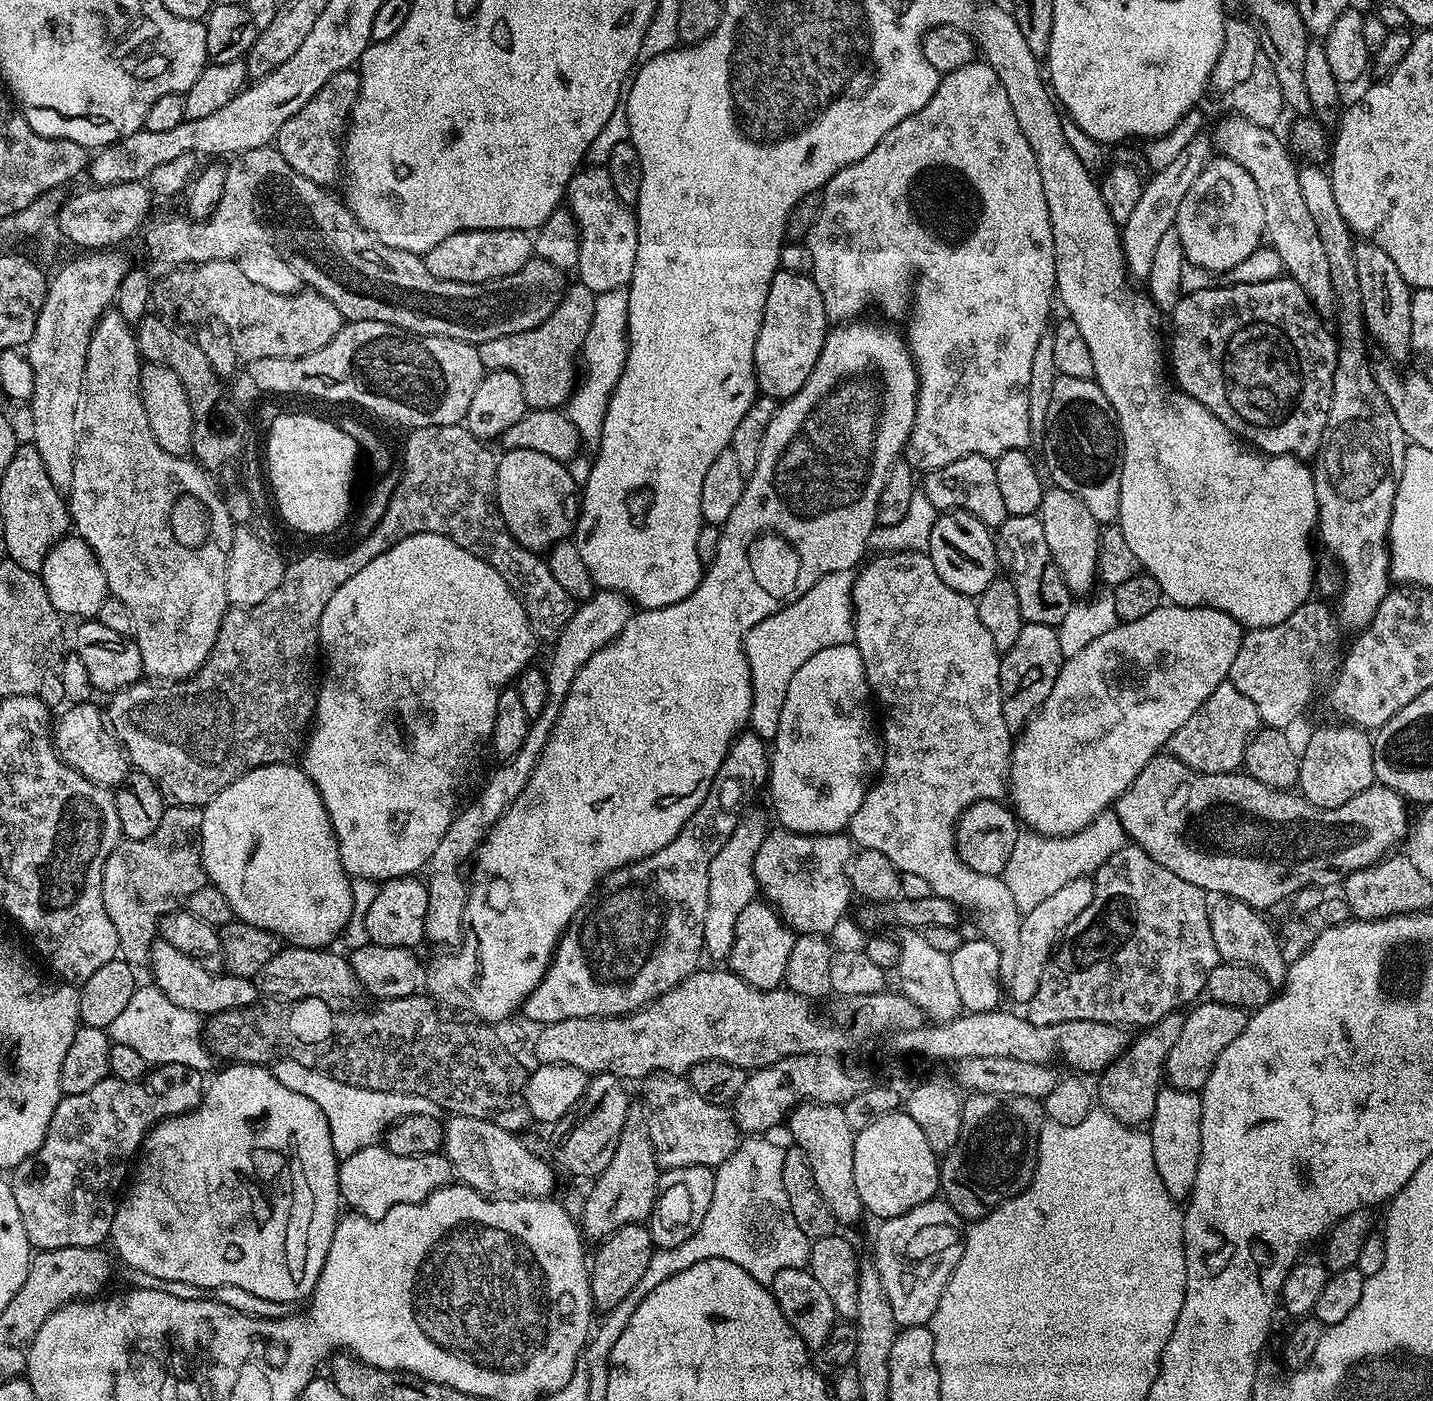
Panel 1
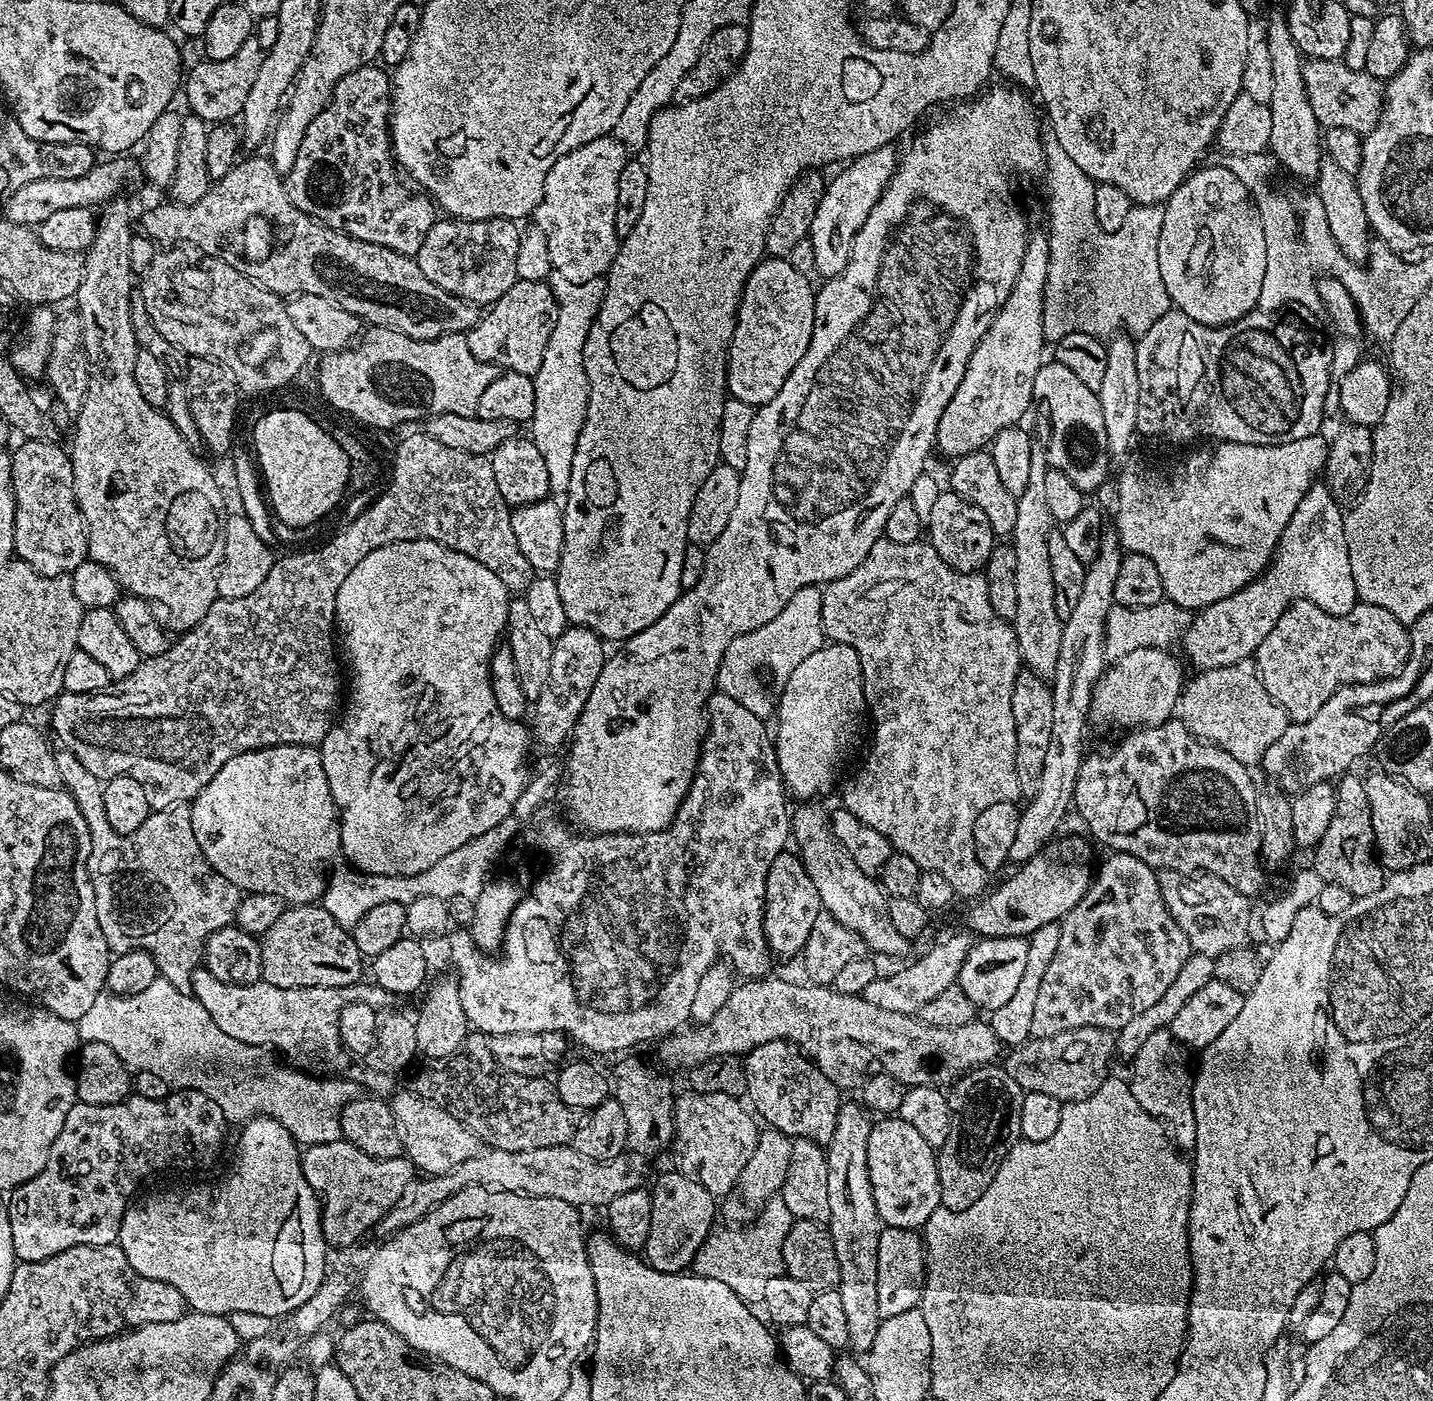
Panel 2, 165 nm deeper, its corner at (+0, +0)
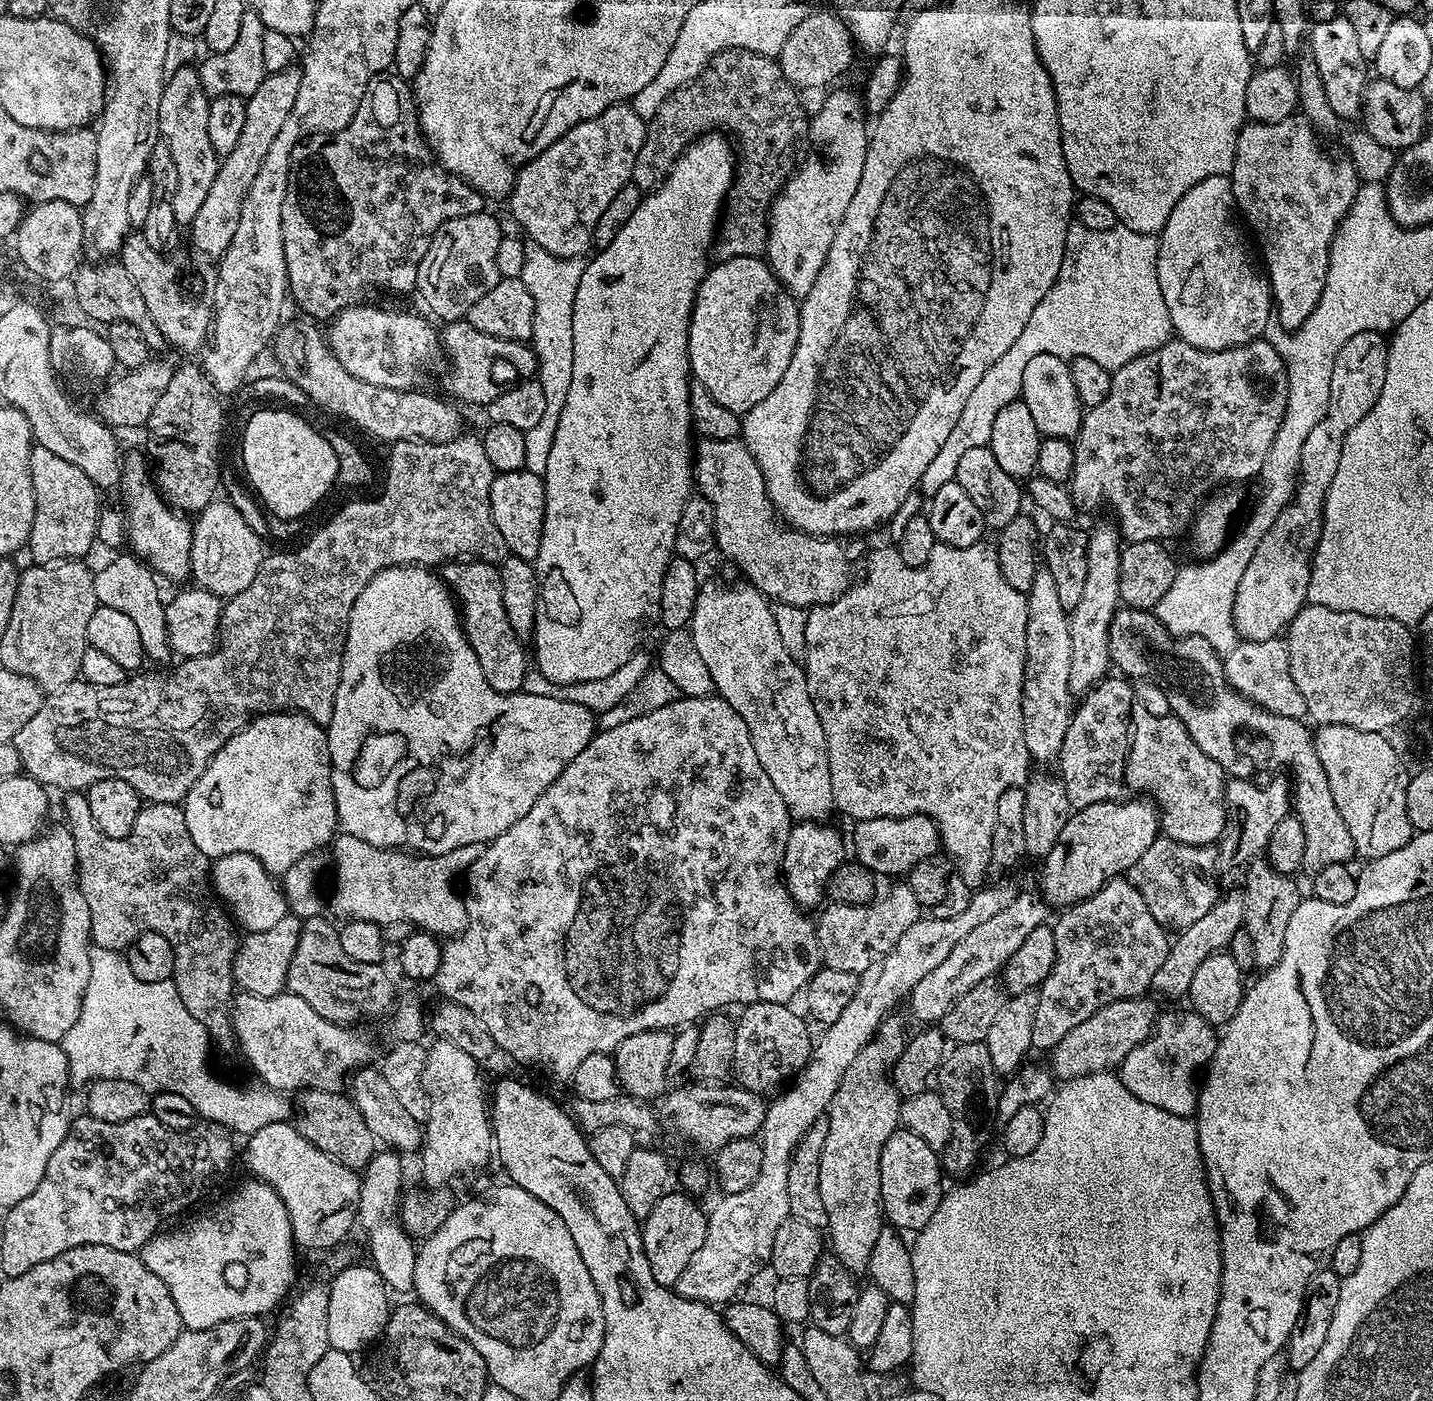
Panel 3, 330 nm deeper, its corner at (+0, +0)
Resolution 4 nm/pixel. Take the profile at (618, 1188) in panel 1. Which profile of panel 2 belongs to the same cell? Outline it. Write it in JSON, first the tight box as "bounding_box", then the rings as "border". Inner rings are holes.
{"bounding_box":[614,1054,676,1156],"border":[[[636,1054],[617,1059],[620,1061],[616,1064],[616,1076],[614,1072],[614,1099],[622,1106],[622,1114],[626,1114],[628,1148],[640,1156],[652,1156],[667,1149],[674,1139],[676,1096],[671,1082],[654,1065],[632,1055]]]}

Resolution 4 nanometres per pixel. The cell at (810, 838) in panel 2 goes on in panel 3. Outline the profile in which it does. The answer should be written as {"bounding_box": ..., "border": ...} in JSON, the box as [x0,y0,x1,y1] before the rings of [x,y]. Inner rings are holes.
{"bounding_box":[690,582,834,822],"border":[[[747,582],[739,583],[701,583],[690,625],[691,651],[696,652],[706,670],[710,670],[715,695],[730,702],[730,706],[742,714],[742,722],[746,722],[746,730],[750,730],[750,738],[754,742],[754,754],[758,754],[762,770],[766,770],[770,782],[774,782],[774,790],[782,794],[782,802],[786,802],[789,816],[796,822],[827,821],[827,816],[834,812],[828,739],[822,730],[818,710],[814,710],[801,661],[786,650],[782,634],[778,634],[778,622],[774,622],[773,605],[768,597]]]}

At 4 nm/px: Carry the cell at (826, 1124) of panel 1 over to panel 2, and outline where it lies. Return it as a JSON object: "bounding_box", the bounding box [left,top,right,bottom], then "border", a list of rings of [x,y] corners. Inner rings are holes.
{"bounding_box":[743,1040,842,1146],"border":[[[775,1040],[774,1042],[762,1042],[762,1046],[747,1052],[743,1057],[743,1062],[748,1083],[747,1099],[752,1099],[751,1107],[755,1115],[762,1120],[764,1116],[765,1122],[768,1123],[765,1125],[793,1138],[810,1138],[825,1146],[831,1143],[838,1126],[842,1092],[834,1082],[830,1082],[830,1078],[826,1078],[826,1074],[822,1074],[822,1070],[818,1070],[814,1061],[808,1059],[789,1040]]]}

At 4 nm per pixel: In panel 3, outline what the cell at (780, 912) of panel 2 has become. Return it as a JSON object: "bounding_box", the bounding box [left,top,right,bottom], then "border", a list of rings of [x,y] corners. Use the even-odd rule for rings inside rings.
{"bounding_box":[782,822,846,910],"border":[[[796,822],[793,823],[792,833],[788,835],[786,850],[784,851],[784,863],[782,865],[782,875],[784,885],[788,887],[790,898],[802,910],[809,910],[821,899],[825,899],[828,890],[828,879],[832,876],[832,871],[845,863],[844,848],[846,852],[846,840],[839,836],[829,825],[824,822]]]}

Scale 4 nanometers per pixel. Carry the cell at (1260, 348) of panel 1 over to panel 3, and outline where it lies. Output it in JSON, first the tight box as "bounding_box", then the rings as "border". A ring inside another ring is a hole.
{"bounding_box":[1070,338,1288,544],"border":[[[1170,338],[1161,348],[1155,348],[1152,352],[1126,362],[1126,366],[1115,369],[1112,372],[1110,394],[1106,394],[1106,402],[1098,402],[1098,406],[1085,411],[1080,433],[1074,438],[1074,470],[1070,481],[1072,503],[1079,511],[1081,508],[1084,512],[1092,512],[1108,503],[1116,511],[1114,524],[1119,535],[1129,544],[1151,540],[1168,542],[1171,536],[1176,536],[1179,532],[1187,533],[1198,505],[1209,494],[1215,493],[1223,485],[1220,484],[1223,480],[1233,480],[1234,483],[1240,484],[1251,476],[1252,479],[1259,477],[1262,462],[1266,462],[1266,450],[1270,450],[1274,434],[1278,434],[1278,426],[1286,410],[1287,397],[1288,372],[1284,369],[1284,359],[1278,355],[1274,345],[1268,344],[1263,338],[1217,352],[1198,350],[1184,340]]]}

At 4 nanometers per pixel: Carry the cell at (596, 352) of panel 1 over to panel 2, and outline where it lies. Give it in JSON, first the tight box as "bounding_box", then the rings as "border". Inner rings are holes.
{"bounding_box":[530,275,604,502],"border":[[[553,275],[550,280],[556,302],[560,305],[560,317],[556,323],[554,334],[550,334],[550,342],[546,342],[546,354],[542,354],[542,366],[538,366],[534,377],[534,414],[530,421],[530,439],[546,462],[546,475],[550,478],[548,487],[551,499],[563,502],[570,490],[570,470],[574,466],[574,450],[578,446],[578,434],[582,434],[582,422],[586,418],[588,405],[588,378],[584,365],[584,347],[590,334],[592,319],[598,314],[600,301],[604,298],[603,279],[590,282],[566,282],[566,278]]]}

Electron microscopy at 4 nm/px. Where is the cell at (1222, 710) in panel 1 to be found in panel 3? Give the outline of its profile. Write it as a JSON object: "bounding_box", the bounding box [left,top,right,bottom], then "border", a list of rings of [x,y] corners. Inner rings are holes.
{"bounding_box":[1223,639,1308,720],"border":[[[1283,639],[1263,640],[1240,640],[1230,650],[1228,657],[1223,659],[1224,677],[1228,679],[1228,685],[1239,696],[1246,697],[1266,712],[1282,714],[1286,718],[1304,720],[1308,712],[1306,699],[1298,692],[1294,679],[1291,678],[1291,670],[1288,666],[1287,646]]]}

